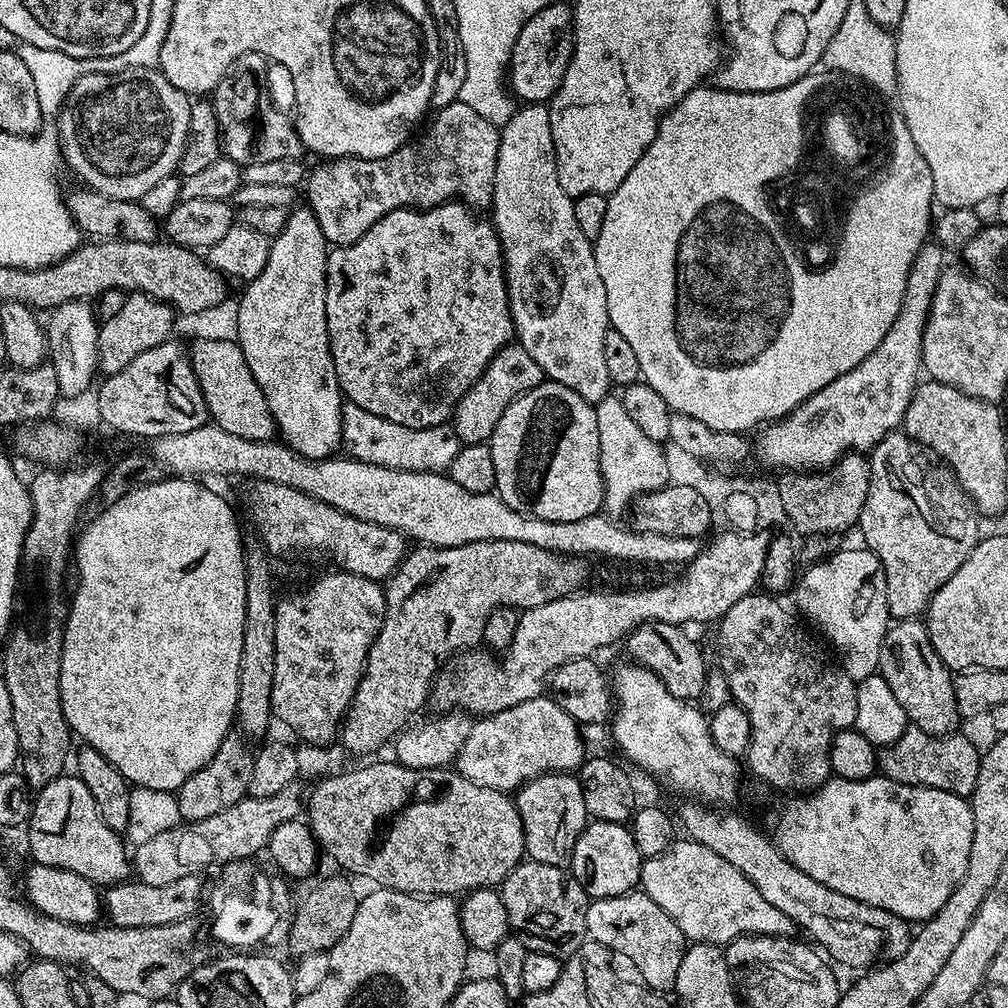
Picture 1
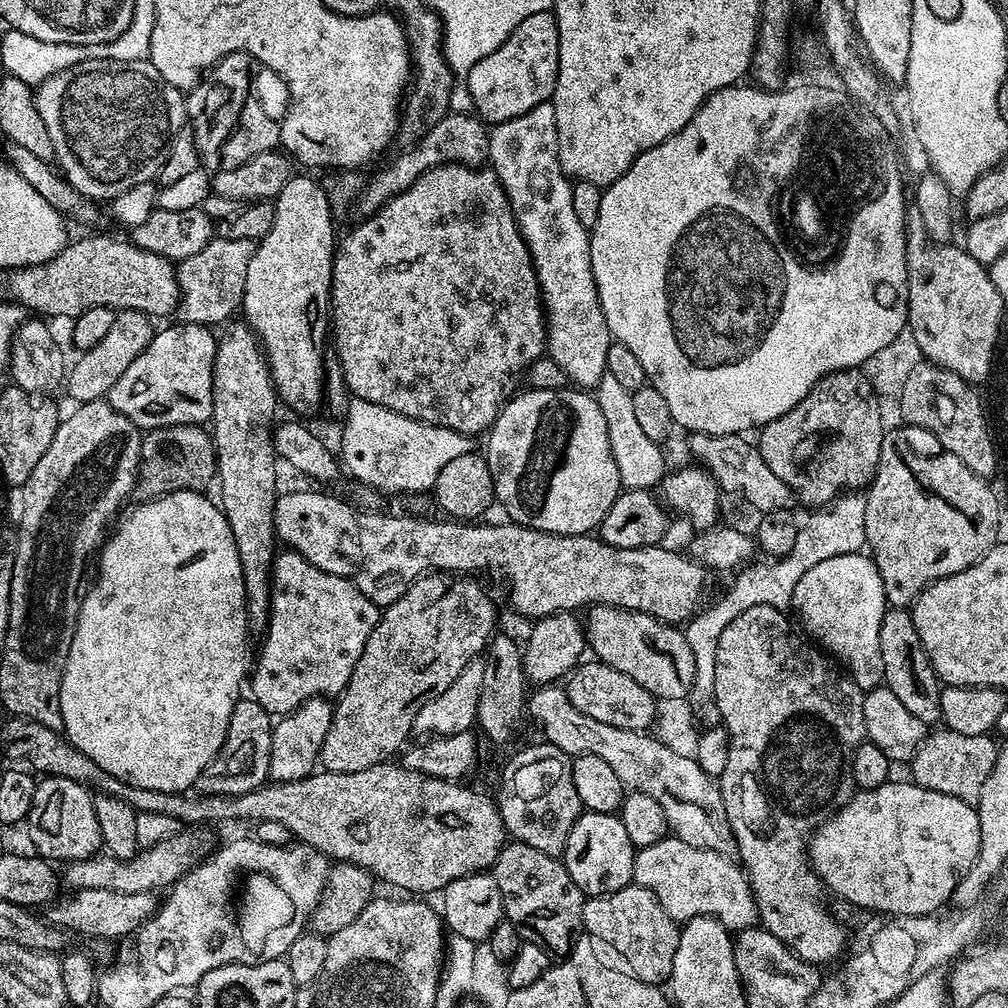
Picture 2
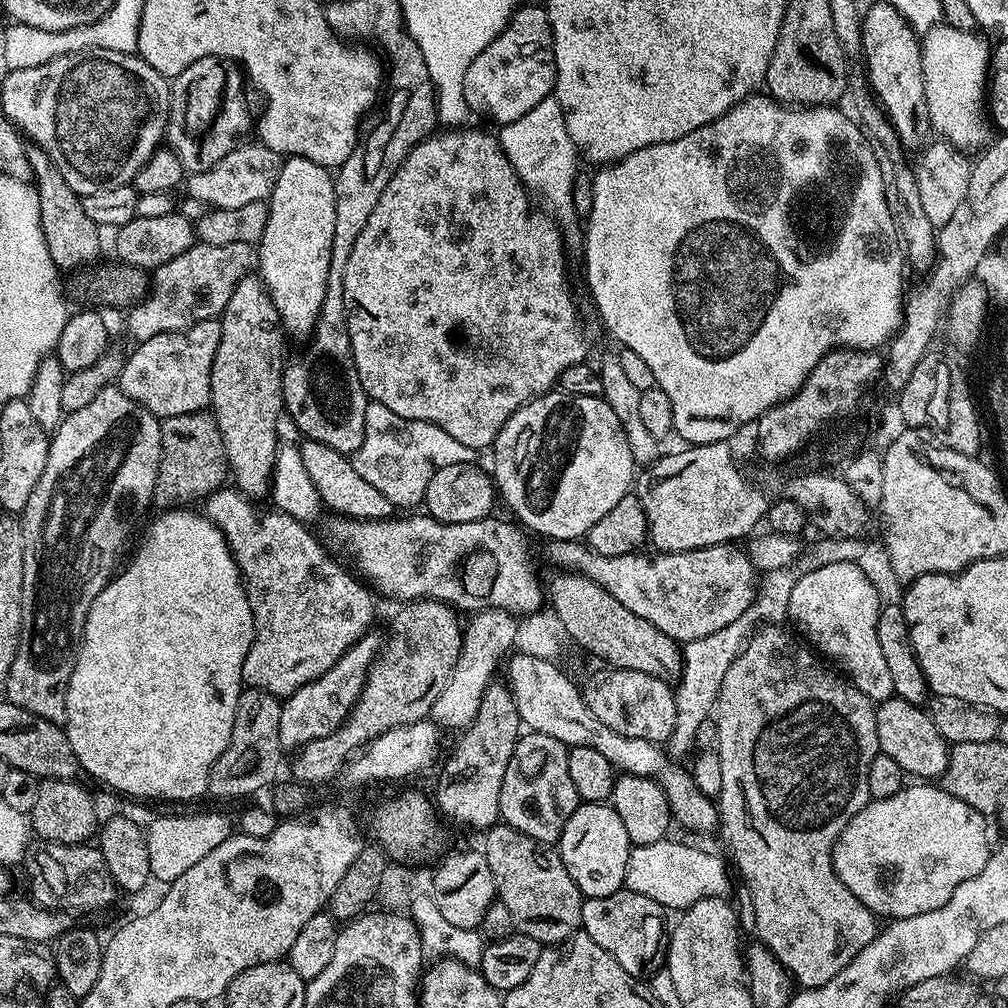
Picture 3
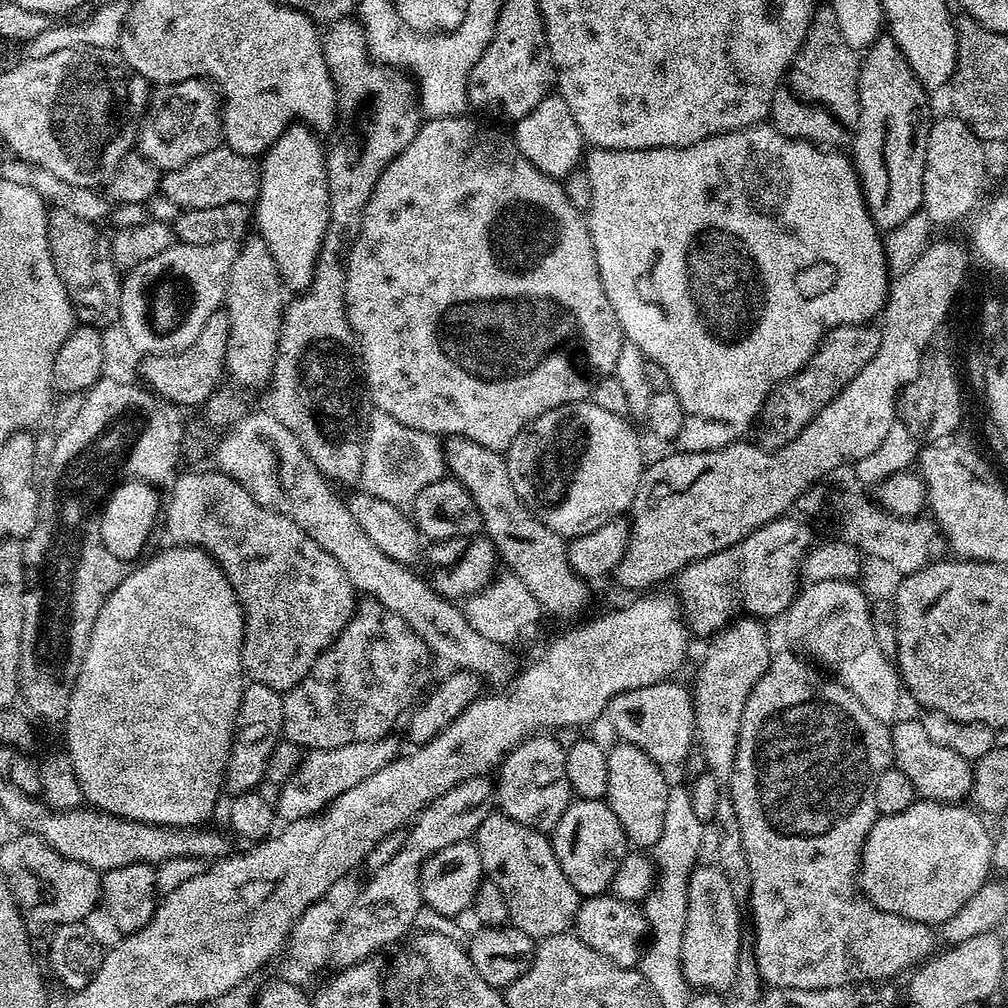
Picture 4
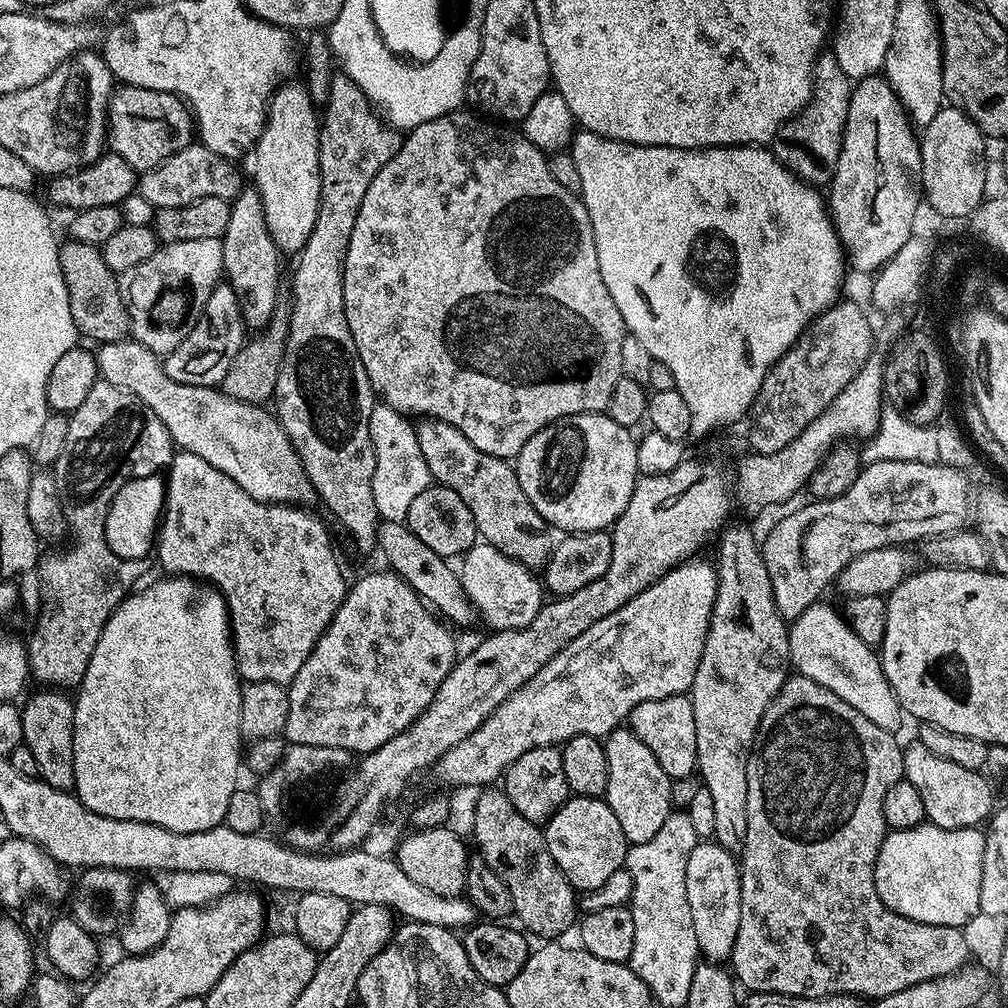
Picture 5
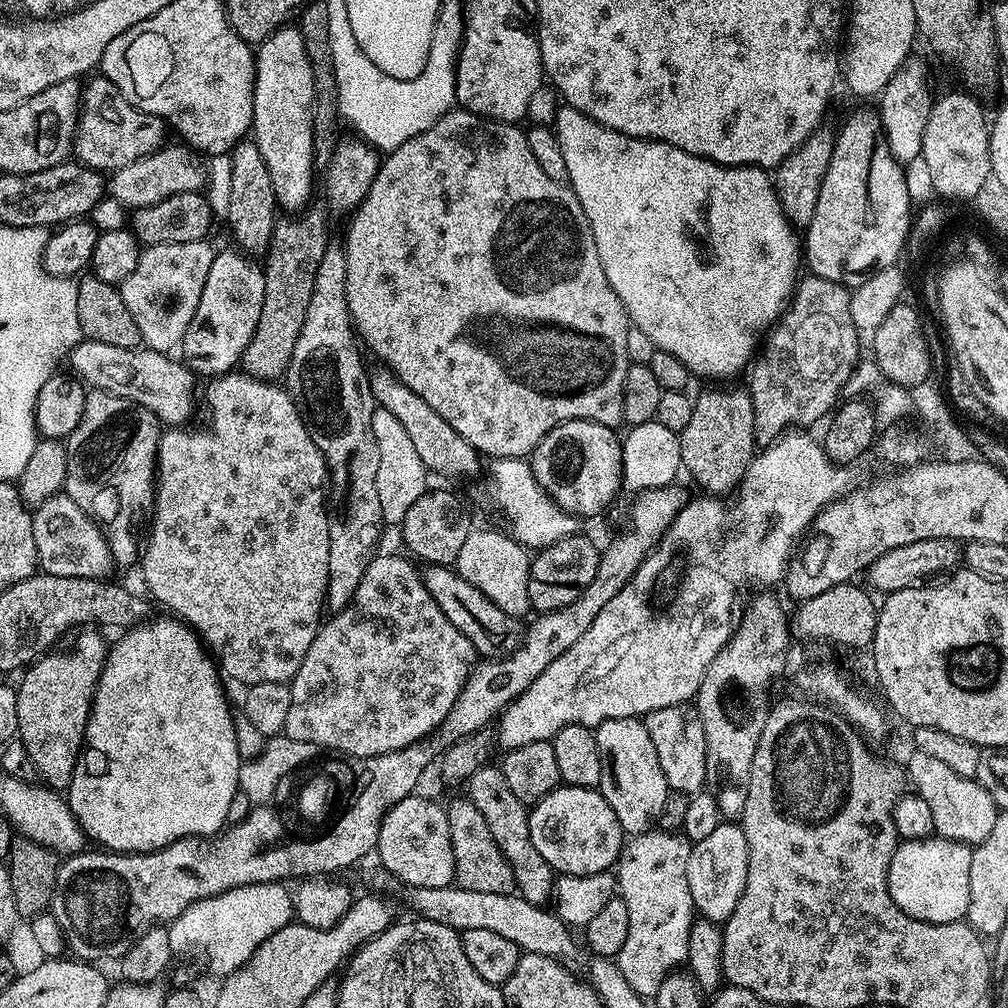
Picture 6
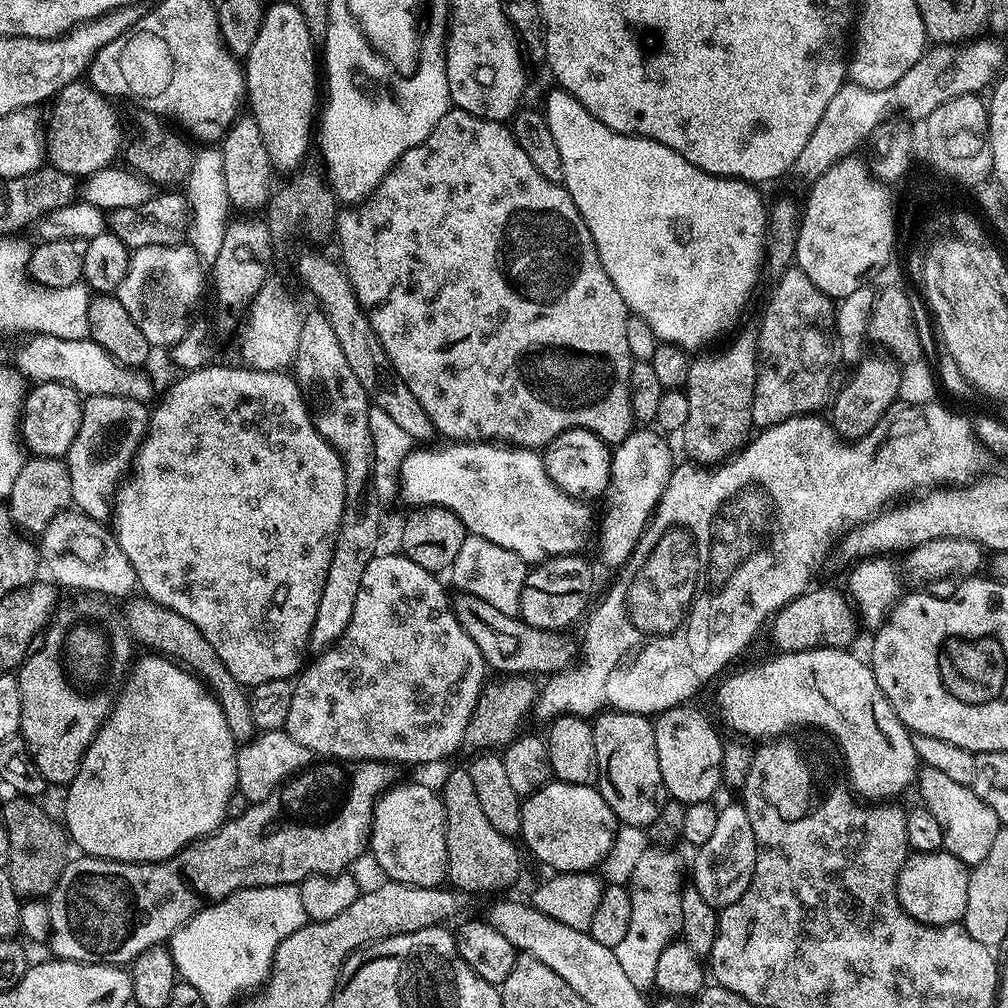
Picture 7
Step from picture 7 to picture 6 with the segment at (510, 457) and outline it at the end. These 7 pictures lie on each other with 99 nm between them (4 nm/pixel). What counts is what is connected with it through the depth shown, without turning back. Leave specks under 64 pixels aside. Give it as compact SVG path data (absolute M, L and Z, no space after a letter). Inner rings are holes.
M493 459L491 464L492 469L488 472L488 496L496 503L497 510L504 515L504 520L508 523L506 528L512 539L529 550L539 550L549 548L554 542L567 536L577 535L577 517L562 510L549 498L546 490L538 486L538 478L534 478L531 463L527 459Z

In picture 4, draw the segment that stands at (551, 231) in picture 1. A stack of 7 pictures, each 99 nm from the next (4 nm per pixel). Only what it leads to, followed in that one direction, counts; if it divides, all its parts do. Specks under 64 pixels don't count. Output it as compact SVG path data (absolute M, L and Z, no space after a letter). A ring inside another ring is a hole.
M550 94L530 110L522 119L515 121L514 139L518 150L547 176L563 178L574 169L581 167L582 157L586 152L584 135L578 130L578 122L574 122L574 114L570 114L570 106L558 94Z

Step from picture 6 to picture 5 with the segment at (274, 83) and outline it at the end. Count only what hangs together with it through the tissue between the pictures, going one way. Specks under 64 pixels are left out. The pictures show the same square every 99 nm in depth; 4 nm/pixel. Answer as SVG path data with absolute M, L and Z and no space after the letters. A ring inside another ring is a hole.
M285 82L277 87L276 91L272 94L272 99L268 102L268 117L264 119L264 129L254 149L254 157L256 156L256 181L254 181L254 187L262 198L262 206L266 214L266 224L270 230L270 234L274 238L276 247L284 254L288 254L288 252L299 254L299 252L304 249L306 242L310 238L310 234L314 230L314 222L318 218L318 206L320 205L320 167L318 166L320 126L321 121L318 119L317 105L313 104L312 96L308 93L307 87L305 87L303 83L291 84L291 82Z

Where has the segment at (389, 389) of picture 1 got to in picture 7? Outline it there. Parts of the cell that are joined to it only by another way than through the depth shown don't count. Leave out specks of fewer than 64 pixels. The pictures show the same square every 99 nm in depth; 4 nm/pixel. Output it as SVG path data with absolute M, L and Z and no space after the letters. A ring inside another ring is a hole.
M449 107L448 112L442 114L438 126L434 126L434 130L430 130L428 137L418 146L406 150L402 154L402 158L396 160L396 165L384 175L384 181L378 185L375 192L355 210L348 210L344 217L341 215L337 219L334 236L335 239L340 239L341 257L339 256L339 259L354 286L354 294L358 298L358 302L364 307L364 313L370 318L394 370L398 370L402 382L406 382L406 386L410 386L410 394L414 394L414 398L418 398L422 410L426 410L426 418L430 418L433 429L439 435L441 432L442 435L448 436L444 438L452 442L507 442L512 446L540 450L551 440L558 438L558 434L575 428L590 430L609 446L620 445L634 431L634 417L630 404L630 370L634 361L630 354L630 346L626 343L626 322L630 315L626 302L622 298L622 294L618 294L614 282L610 282L610 274L606 274L606 270L598 258L594 238L590 234L578 206L574 206L574 198L570 198L570 194L564 189L563 184L552 184L546 178L542 178L542 174L538 174L534 162L530 162L530 157L522 151L522 146L518 146L511 127L507 123L499 120L483 120L461 108Z

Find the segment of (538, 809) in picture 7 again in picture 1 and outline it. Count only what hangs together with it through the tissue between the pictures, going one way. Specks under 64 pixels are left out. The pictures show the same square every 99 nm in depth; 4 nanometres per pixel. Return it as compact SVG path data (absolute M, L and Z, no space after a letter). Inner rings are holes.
M592 820L574 842L570 874L580 883L592 900L605 900L633 891L640 882L642 857L634 846L631 827Z

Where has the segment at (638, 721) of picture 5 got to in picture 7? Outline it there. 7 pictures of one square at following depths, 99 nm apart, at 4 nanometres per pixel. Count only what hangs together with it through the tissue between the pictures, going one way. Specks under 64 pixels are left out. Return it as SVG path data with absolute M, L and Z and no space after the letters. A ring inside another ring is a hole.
M691 703L680 704L659 713L654 720L654 746L658 750L658 767L662 770L662 782L669 797L685 806L694 802L706 802L715 797L716 784L704 780L724 763L725 741L720 741L712 720L704 712L692 708Z

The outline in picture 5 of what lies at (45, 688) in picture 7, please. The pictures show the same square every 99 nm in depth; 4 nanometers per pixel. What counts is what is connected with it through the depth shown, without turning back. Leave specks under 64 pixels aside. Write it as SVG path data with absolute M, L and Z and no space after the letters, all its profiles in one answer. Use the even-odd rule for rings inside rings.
M36 690L25 702L20 717L24 745L38 761L38 777L50 786L65 790L75 789L74 782L74 700L60 690Z

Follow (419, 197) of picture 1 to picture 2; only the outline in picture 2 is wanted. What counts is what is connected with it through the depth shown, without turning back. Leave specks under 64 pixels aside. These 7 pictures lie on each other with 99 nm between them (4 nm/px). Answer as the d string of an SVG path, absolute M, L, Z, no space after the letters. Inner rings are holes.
M453 111L443 116L427 134L415 144L405 147L401 156L396 156L385 168L380 168L368 181L356 176L355 171L344 170L331 185L327 185L328 201L333 213L344 212L357 200L364 214L376 212L386 203L393 200L400 192L404 192L424 172L437 168L440 164L467 164L480 166L488 160L488 134L490 128L481 117L468 112Z

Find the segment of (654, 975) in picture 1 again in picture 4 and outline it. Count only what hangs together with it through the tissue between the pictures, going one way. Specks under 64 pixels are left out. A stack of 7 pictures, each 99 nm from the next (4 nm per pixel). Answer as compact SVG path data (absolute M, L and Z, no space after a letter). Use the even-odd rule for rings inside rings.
M605 894L581 899L580 909L576 912L574 934L586 942L590 950L598 950L598 954L610 962L623 968L636 968L646 947L649 927L644 909L639 903Z

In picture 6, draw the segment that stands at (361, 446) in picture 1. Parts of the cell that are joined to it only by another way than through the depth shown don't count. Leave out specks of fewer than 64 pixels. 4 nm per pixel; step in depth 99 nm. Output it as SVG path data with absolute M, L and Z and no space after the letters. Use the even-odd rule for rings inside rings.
M378 406L372 412L371 429L374 430L374 438L378 444L377 493L383 520L385 525L398 526L404 520L410 506L427 491L428 472L414 445L411 444L406 430L403 429L402 422L395 418L394 414Z

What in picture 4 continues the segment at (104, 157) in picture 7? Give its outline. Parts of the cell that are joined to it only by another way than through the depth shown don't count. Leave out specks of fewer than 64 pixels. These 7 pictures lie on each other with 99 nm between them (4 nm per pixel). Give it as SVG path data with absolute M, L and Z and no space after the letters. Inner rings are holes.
M204 78L183 80L177 84L157 87L151 93L148 111L144 113L144 118L140 122L140 130L136 133L136 148L141 156L148 160L157 160L169 170L184 167L191 159L198 158L196 152L200 152L200 148L207 148L210 151L208 144L211 144L213 148L217 147L212 142L212 136L222 136L222 104L213 85Z

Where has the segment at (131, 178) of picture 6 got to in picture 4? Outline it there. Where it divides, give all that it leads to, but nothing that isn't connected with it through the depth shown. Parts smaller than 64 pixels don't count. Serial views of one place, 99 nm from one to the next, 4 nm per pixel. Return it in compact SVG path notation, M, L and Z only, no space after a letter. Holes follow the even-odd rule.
M217 146L191 159L184 167L169 169L161 177L161 193L182 210L212 208L228 203L253 203L260 195L262 168L255 157L240 155L227 146Z

